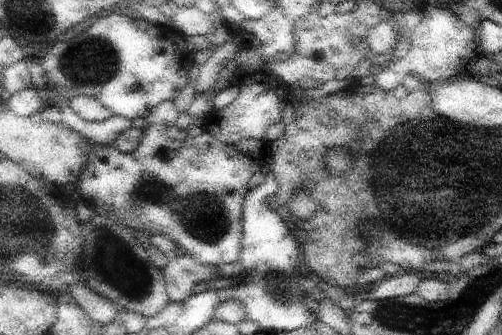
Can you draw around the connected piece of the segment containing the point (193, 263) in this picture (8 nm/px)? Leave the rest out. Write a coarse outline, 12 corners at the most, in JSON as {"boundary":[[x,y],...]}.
{"boundary":[[182,252],[161,269],[170,302],[220,277],[217,266]]}

